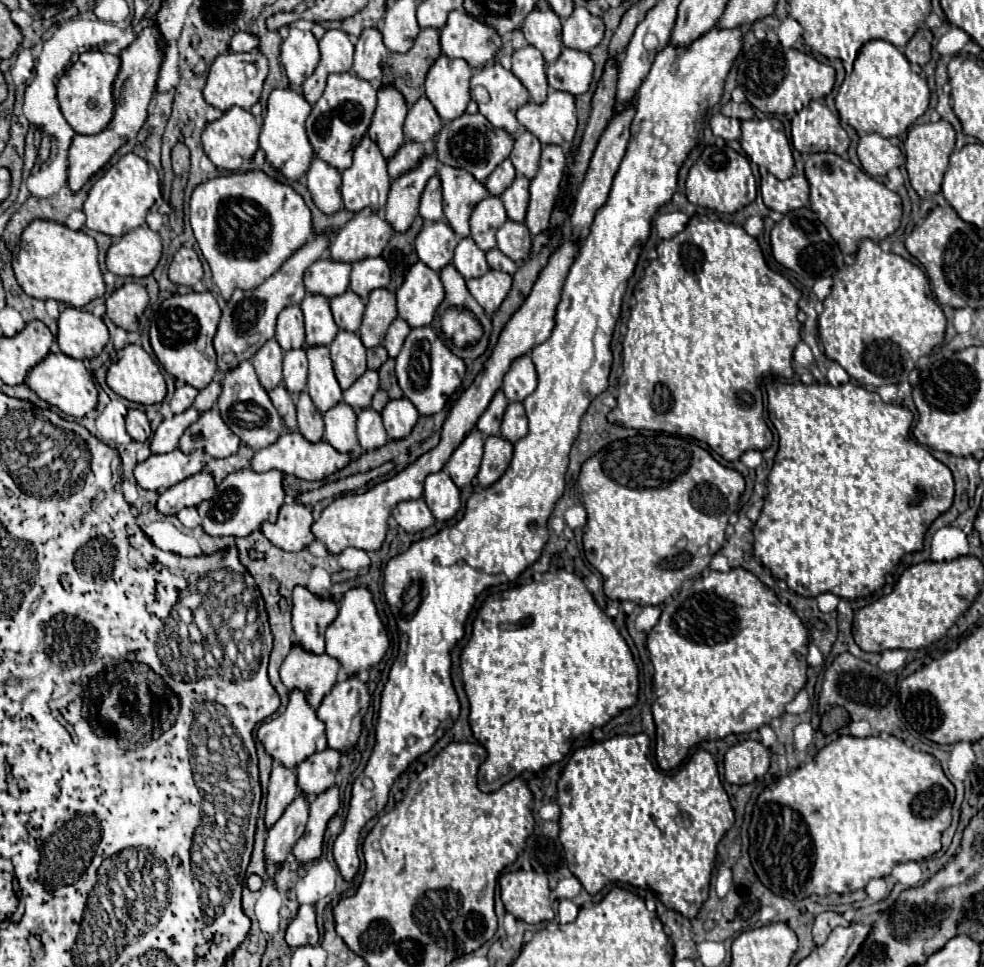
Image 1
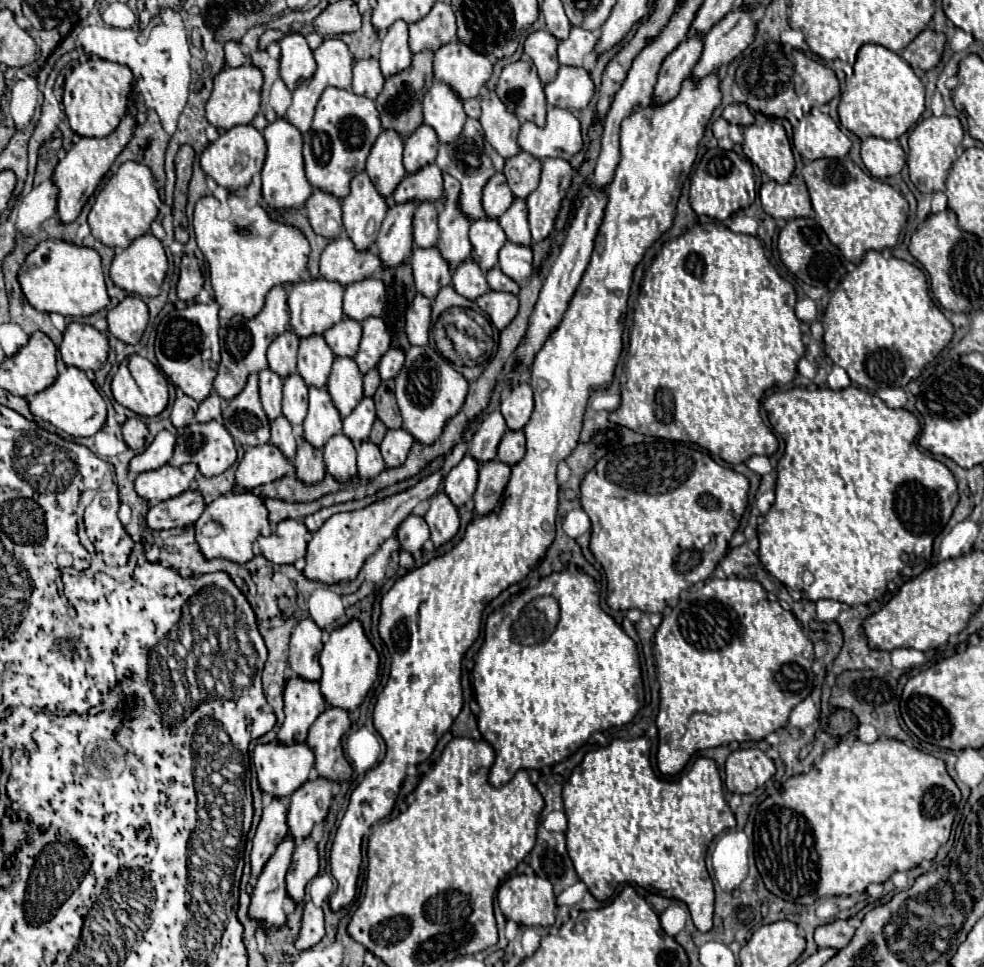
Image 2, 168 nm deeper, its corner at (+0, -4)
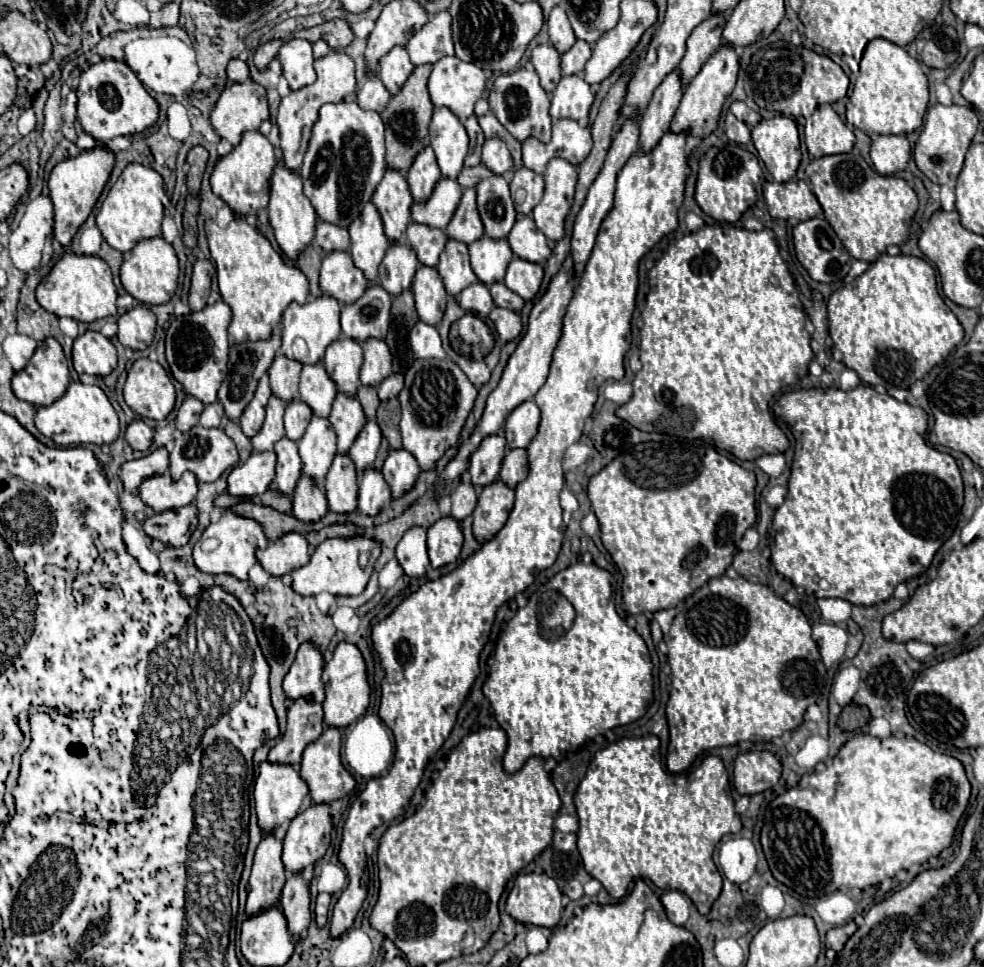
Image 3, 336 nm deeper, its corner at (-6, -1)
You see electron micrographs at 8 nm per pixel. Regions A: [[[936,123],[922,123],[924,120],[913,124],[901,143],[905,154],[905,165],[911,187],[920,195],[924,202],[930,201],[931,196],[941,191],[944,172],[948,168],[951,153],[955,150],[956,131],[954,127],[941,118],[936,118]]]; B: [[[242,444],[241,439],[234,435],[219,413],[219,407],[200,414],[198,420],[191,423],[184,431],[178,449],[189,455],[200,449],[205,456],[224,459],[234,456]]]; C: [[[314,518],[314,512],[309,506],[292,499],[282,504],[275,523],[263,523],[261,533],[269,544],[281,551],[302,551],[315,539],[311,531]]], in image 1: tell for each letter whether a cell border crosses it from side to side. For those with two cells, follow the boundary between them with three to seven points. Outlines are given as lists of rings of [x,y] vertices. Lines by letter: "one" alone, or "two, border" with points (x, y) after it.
A: one
B: one
C: one

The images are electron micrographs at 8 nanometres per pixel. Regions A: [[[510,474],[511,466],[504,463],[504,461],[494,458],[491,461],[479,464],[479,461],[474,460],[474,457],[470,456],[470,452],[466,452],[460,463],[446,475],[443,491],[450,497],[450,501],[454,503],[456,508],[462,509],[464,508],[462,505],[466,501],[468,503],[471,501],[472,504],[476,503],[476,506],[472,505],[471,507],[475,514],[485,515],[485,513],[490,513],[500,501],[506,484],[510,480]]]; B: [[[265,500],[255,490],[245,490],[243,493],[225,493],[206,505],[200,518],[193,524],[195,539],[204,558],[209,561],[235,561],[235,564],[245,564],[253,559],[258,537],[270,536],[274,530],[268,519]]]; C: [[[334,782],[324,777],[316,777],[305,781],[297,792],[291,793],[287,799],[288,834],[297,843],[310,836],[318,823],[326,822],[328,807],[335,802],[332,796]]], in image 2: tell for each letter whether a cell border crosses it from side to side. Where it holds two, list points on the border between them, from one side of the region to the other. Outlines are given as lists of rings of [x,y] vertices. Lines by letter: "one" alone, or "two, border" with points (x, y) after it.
A: two, border (479, 464), (477, 483), (471, 501)
B: one
C: one

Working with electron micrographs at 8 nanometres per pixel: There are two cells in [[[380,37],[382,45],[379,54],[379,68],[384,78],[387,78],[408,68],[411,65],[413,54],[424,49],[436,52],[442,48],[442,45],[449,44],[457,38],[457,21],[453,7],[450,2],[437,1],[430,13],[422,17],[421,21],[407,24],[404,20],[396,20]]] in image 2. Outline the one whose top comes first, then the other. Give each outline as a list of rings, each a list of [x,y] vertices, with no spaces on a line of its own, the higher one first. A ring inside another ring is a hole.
[[[437,1],[421,21],[409,24],[409,46],[412,54],[424,49],[436,52],[457,38],[457,21],[450,2]]]
[[[396,20],[380,37],[379,68],[384,78],[408,68],[413,58],[409,46],[409,24]]]

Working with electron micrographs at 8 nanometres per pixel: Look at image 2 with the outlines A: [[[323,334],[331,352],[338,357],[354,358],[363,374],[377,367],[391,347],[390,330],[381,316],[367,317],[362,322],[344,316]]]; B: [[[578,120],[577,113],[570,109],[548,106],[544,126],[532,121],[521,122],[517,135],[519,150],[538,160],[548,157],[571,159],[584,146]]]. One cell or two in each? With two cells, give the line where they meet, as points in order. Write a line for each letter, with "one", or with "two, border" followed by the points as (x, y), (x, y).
A: two, border (360, 322), (362, 327), (361, 338), (354, 357)
B: one

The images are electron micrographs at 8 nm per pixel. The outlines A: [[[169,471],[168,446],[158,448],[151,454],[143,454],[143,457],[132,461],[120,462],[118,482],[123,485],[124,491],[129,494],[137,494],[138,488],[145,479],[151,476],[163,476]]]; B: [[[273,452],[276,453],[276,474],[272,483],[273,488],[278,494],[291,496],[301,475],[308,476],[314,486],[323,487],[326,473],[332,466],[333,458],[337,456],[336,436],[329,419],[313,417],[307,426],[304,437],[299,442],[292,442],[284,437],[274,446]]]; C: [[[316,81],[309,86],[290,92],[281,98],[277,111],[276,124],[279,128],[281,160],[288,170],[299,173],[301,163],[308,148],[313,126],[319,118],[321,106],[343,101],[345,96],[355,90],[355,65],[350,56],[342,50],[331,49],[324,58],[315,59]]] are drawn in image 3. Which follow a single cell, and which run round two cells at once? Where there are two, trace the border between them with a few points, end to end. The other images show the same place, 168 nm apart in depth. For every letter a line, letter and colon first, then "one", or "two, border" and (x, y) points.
A: one
B: two, border (297, 442), (297, 454), (301, 463), (302, 474)
C: one

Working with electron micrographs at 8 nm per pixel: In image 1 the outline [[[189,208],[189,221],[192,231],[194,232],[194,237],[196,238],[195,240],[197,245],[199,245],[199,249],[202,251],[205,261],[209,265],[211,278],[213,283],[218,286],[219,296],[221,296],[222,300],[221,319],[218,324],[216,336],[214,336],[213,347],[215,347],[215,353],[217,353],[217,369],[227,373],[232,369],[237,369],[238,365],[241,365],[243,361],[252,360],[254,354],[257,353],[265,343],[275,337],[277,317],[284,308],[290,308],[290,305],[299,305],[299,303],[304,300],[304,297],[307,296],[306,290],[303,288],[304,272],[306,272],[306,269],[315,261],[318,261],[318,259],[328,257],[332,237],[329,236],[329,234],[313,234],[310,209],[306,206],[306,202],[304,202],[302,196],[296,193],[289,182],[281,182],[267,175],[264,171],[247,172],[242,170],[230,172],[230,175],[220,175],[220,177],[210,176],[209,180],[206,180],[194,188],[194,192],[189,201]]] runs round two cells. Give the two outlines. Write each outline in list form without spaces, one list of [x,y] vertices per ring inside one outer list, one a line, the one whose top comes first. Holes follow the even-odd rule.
[[[242,170],[237,172],[230,172],[230,175],[220,175],[220,177],[210,176],[209,180],[206,180],[201,185],[197,185],[197,187],[194,188],[194,192],[192,193],[189,201],[189,208],[190,226],[194,232],[197,245],[199,245],[199,249],[202,251],[202,255],[209,265],[213,283],[218,286],[219,296],[221,296],[222,303],[230,301],[231,295],[238,289],[251,290],[258,288],[258,286],[264,283],[266,279],[274,276],[274,273],[277,273],[282,265],[285,265],[285,261],[289,260],[290,257],[293,257],[294,253],[303,247],[304,244],[310,240],[310,237],[313,236],[310,209],[308,209],[306,206],[306,202],[304,202],[302,196],[296,193],[295,189],[291,187],[289,182],[281,182],[280,180],[267,175],[267,173],[264,171],[247,172]]]
[[[313,234],[293,257],[285,261],[285,265],[282,265],[274,276],[266,279],[256,289],[234,291],[230,301],[222,303],[221,319],[213,340],[217,353],[217,369],[224,373],[237,369],[243,361],[252,360],[254,354],[275,337],[278,314],[284,308],[290,308],[290,305],[299,305],[307,296],[303,288],[304,272],[318,259],[328,257],[331,241],[329,234]]]

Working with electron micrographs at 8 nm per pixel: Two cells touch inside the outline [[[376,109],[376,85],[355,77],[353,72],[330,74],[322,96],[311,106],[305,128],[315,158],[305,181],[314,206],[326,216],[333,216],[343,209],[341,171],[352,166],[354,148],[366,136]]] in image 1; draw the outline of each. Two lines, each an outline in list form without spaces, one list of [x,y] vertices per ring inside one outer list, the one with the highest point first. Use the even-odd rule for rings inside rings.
[[[353,72],[330,74],[322,96],[311,106],[305,124],[308,142],[315,157],[338,172],[352,166],[354,148],[366,136],[376,109],[376,85],[355,77]]]
[[[315,157],[307,171],[305,181],[314,206],[326,216],[333,216],[343,209],[341,172],[337,169]]]

